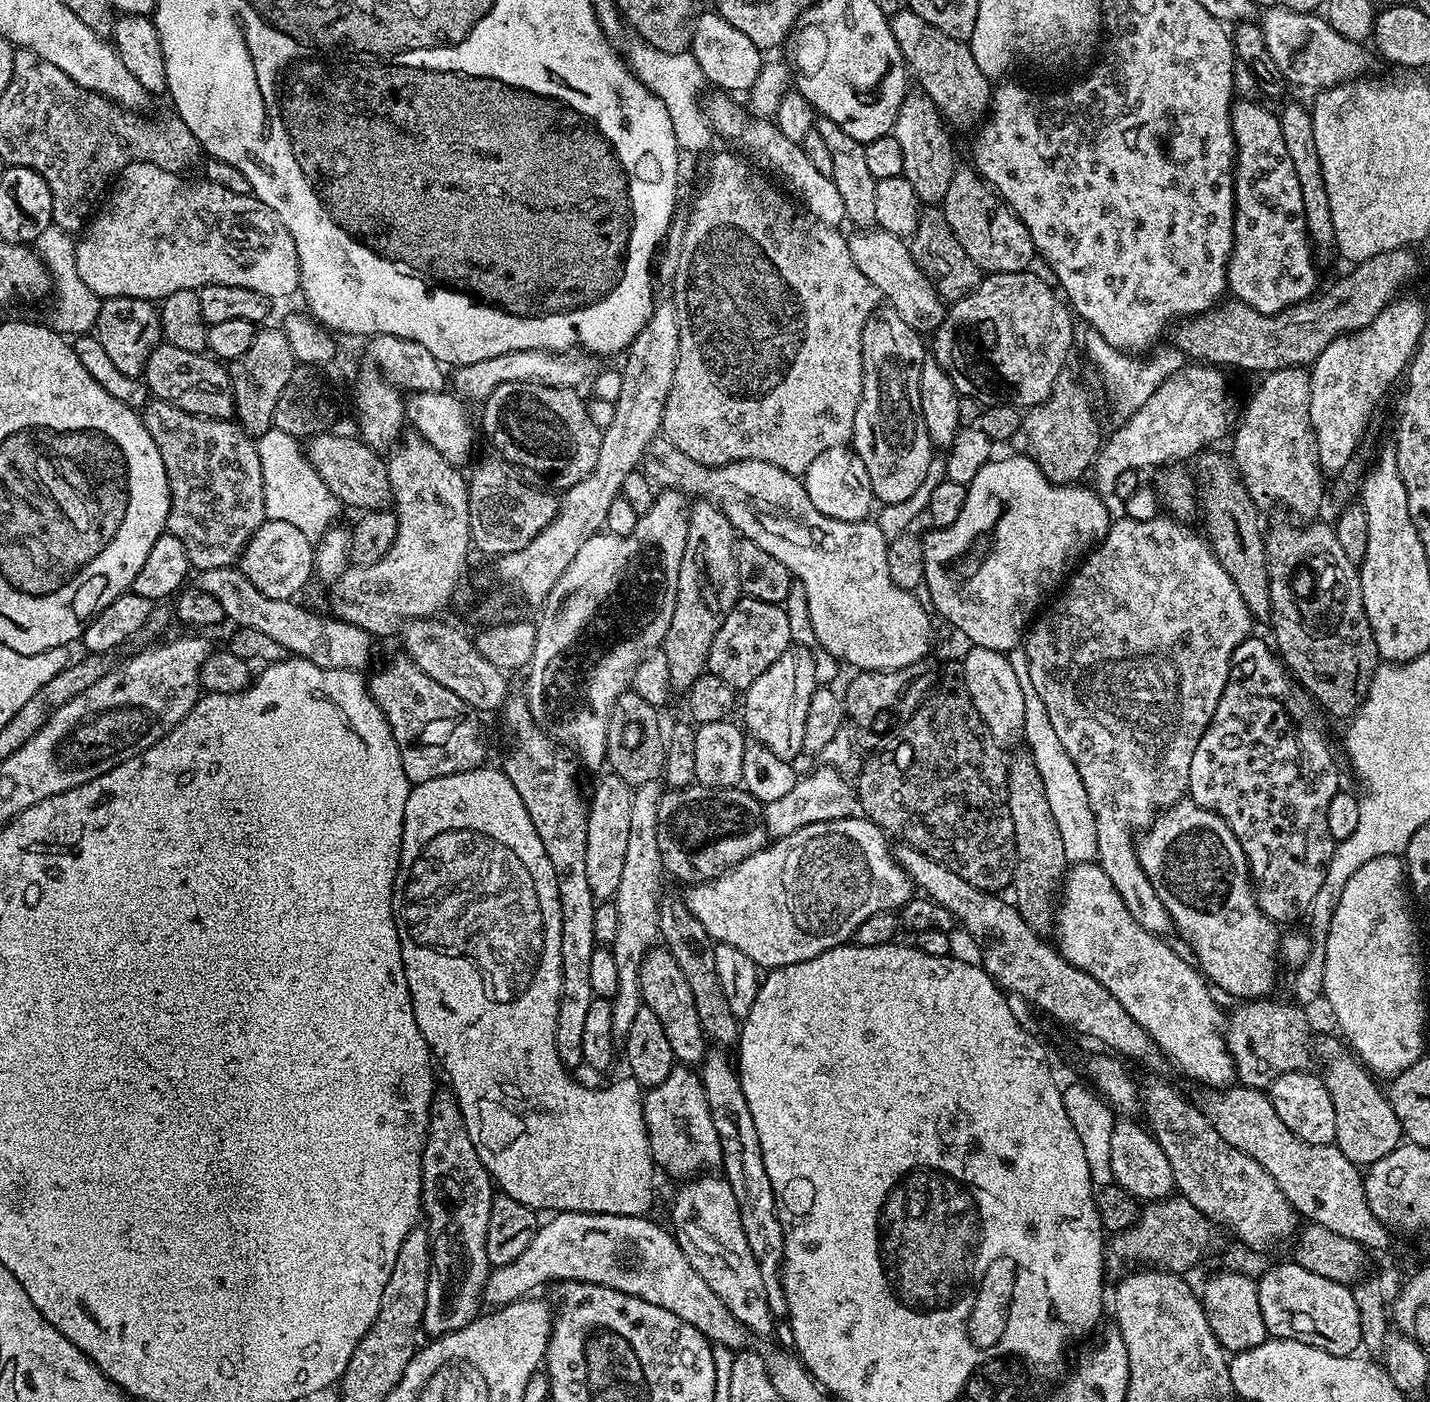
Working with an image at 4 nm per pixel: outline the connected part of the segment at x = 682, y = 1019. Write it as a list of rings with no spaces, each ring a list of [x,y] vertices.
[[[663,946],[649,948],[640,967],[640,985],[644,1007],[654,1010],[658,1022],[662,1022],[662,1030],[666,1030],[666,1039],[670,1042],[673,1057],[681,1065],[696,1066],[704,1059],[706,1037],[698,1022],[698,1009],[694,1007],[694,994],[690,994],[690,986],[674,962],[674,954],[670,954]]]

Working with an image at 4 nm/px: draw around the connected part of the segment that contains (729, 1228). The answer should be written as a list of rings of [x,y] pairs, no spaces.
[[[700,1174],[681,1184],[684,1185],[677,1190],[676,1201],[672,1204],[673,1226],[671,1225],[671,1227],[674,1229],[675,1240],[685,1249],[690,1250],[690,1262],[695,1271],[706,1280],[708,1286],[725,1302],[732,1314],[743,1325],[758,1336],[759,1334],[766,1336],[772,1333],[776,1318],[769,1310],[766,1286],[763,1285],[757,1260],[751,1253],[750,1244],[746,1240],[746,1233],[743,1230],[742,1218],[738,1210],[738,1201],[734,1198],[734,1190],[730,1190],[728,1181],[720,1174]]]

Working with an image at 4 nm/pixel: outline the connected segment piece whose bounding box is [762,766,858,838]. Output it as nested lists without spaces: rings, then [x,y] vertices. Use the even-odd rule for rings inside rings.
[[[820,766],[817,772],[812,772],[809,776],[801,775],[797,779],[794,790],[778,798],[778,802],[763,805],[764,826],[768,830],[769,837],[783,838],[811,824],[842,820],[845,816],[853,815],[857,804],[855,787],[841,776],[839,770]]]

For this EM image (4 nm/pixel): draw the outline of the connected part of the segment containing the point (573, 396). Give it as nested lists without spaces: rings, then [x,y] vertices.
[[[506,382],[483,401],[483,435],[485,432],[492,439],[493,446],[497,448],[495,451],[514,468],[526,468],[536,476],[548,476],[549,482],[557,484],[560,490],[572,488],[595,469],[602,433],[598,426],[594,426],[588,413],[588,404],[580,394],[575,388],[551,388],[545,384],[530,382]]]

